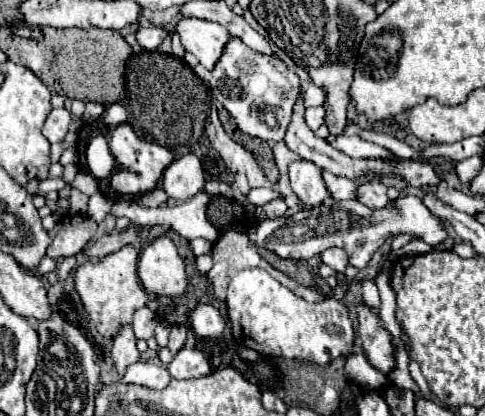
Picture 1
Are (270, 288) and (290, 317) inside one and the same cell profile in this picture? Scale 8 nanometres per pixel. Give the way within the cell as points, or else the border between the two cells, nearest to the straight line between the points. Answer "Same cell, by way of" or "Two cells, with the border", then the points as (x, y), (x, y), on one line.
Same cell, by way of (281, 301)

